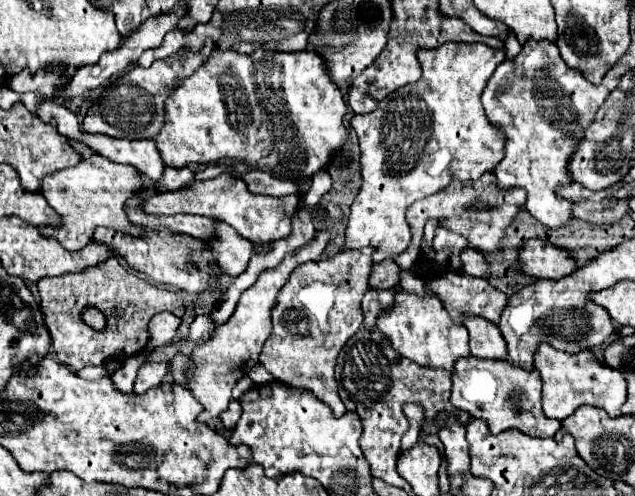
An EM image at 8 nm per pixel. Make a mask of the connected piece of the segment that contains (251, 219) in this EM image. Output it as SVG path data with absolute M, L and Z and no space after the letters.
M223 173L215 179L195 181L179 191L165 191L157 193L141 203L141 209L151 215L175 215L175 213L195 213L195 215L207 215L217 217L225 223L229 223L233 229L237 229L239 235L253 243L273 243L279 239L289 237L291 233L291 221L299 209L299 197L297 195L285 195L285 197L269 197L269 195L255 195L247 189L247 183L239 177L233 177L229 173Z

